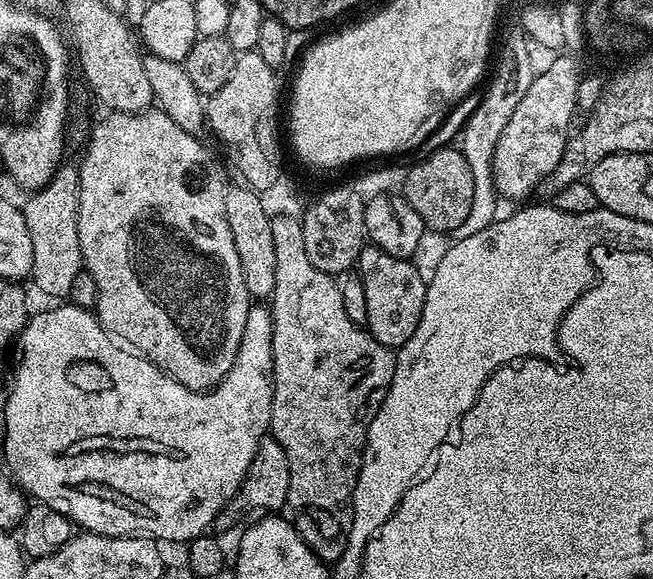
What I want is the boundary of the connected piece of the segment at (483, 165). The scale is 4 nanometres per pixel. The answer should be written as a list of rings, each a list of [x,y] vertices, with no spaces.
[[[517,23],[507,34],[504,44],[500,48],[496,62],[496,75],[493,76],[488,90],[485,92],[478,107],[469,113],[460,133],[460,149],[470,166],[474,180],[474,193],[472,205],[466,219],[450,234],[453,241],[464,241],[473,234],[478,234],[492,225],[495,221],[494,213],[498,195],[493,184],[493,156],[497,149],[498,139],[510,122],[514,109],[517,108],[522,97],[530,90],[534,82],[539,65],[534,65],[532,51],[537,51],[536,36],[532,36],[532,30],[527,30]]]

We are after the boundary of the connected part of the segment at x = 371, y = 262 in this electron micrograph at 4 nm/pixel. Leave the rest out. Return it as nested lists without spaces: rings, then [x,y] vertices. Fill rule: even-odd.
[[[365,246],[358,261],[358,272],[366,290],[367,331],[375,340],[393,350],[400,349],[414,330],[418,330],[422,306],[426,302],[428,286],[425,273],[420,273],[412,263],[411,259],[394,258],[375,246]]]

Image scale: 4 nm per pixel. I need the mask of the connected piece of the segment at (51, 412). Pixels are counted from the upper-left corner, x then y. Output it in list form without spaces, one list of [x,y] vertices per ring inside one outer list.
[[[64,302],[60,305],[62,305],[61,308],[48,308],[37,316],[36,313],[29,315],[28,322],[18,337],[20,361],[12,372],[12,385],[9,386],[8,397],[4,400],[4,460],[8,463],[6,468],[11,479],[15,481],[21,492],[37,501],[41,501],[43,496],[52,496],[52,488],[56,488],[56,484],[104,484],[104,488],[112,488],[112,536],[143,534],[160,542],[163,540],[190,542],[196,536],[205,535],[215,525],[216,515],[224,511],[232,497],[240,491],[244,476],[250,470],[250,462],[254,462],[258,446],[270,432],[272,422],[271,307],[260,302],[253,303],[249,307],[246,326],[242,326],[242,342],[238,346],[238,358],[234,358],[234,366],[215,388],[196,392],[192,388],[179,384],[173,376],[169,376],[152,361],[106,338],[103,326],[89,309],[80,308],[73,302]]]

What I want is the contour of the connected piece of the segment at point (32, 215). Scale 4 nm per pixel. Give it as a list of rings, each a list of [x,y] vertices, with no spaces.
[[[75,161],[61,163],[51,182],[31,196],[22,206],[32,241],[30,280],[44,295],[60,300],[71,293],[74,278],[83,269],[77,224],[78,200],[81,198],[79,165]]]

